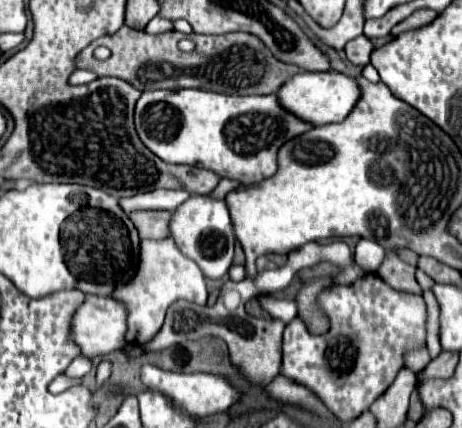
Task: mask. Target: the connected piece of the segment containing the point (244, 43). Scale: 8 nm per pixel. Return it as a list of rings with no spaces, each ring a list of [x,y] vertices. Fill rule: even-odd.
[[[122,26],[112,36],[102,36],[88,44],[74,60],[76,68],[92,70],[96,76],[116,76],[126,80],[138,90],[178,90],[178,88],[202,88],[222,94],[276,94],[278,88],[300,72],[298,66],[290,66],[272,58],[264,42],[246,32],[230,32],[224,36],[200,36],[190,34],[188,38],[196,42],[194,52],[178,50],[178,40],[184,34],[180,32],[162,32],[162,34],[144,34]],[[106,46],[112,56],[108,60],[96,60],[94,48]]]

